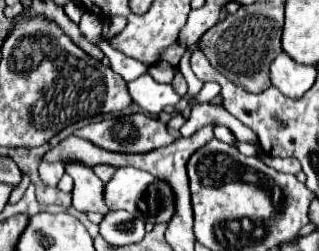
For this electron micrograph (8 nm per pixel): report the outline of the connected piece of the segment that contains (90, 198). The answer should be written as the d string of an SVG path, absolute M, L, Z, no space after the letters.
M67 164L65 166L67 174L75 180L73 188L73 208L79 212L91 210L99 214L107 214L109 208L105 206L105 184L93 174L89 166L83 164Z

